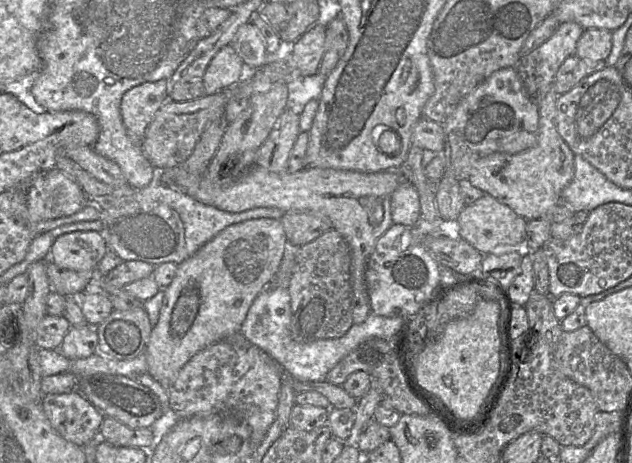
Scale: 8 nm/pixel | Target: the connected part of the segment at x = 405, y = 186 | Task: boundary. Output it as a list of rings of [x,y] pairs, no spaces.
[[[404,180],[394,191],[390,201],[393,224],[415,226],[420,217],[419,194],[415,187]]]

